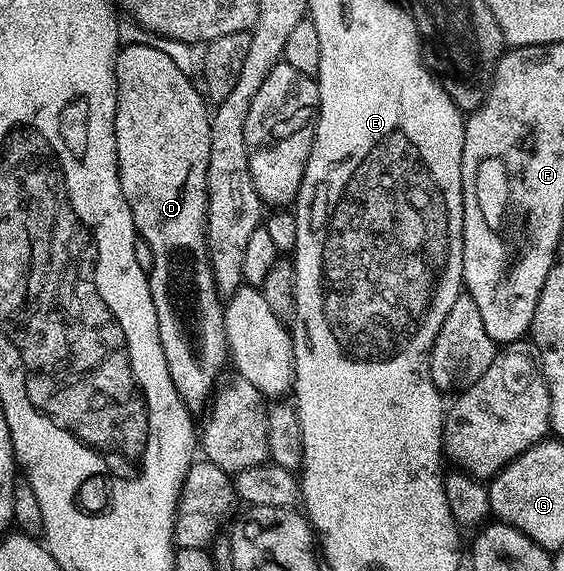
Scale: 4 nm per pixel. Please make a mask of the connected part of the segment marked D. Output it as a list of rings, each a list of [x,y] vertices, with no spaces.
[[[145,42],[122,45],[113,57],[113,71],[117,81],[115,148],[119,180],[123,196],[131,208],[133,227],[154,256],[153,267],[147,273],[155,316],[159,320],[159,340],[167,360],[167,372],[171,372],[171,384],[175,384],[175,392],[179,392],[189,413],[197,416],[214,397],[213,385],[231,358],[225,335],[225,307],[217,289],[217,279],[213,277],[213,262],[209,258],[209,239],[205,229],[211,110],[202,91],[198,87],[197,91],[192,80],[185,75],[184,68],[167,51],[157,46],[148,46]]]

